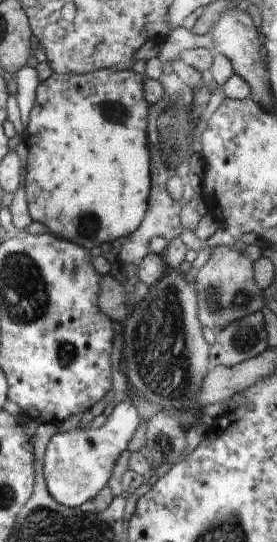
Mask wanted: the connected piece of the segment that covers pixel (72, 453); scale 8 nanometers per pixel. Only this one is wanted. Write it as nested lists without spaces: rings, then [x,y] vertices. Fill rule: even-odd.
[[[130,396],[118,403],[107,418],[106,425],[99,429],[76,428],[57,432],[50,438],[43,457],[43,474],[51,496],[62,505],[78,508],[106,487],[115,463],[143,424],[137,405]]]

